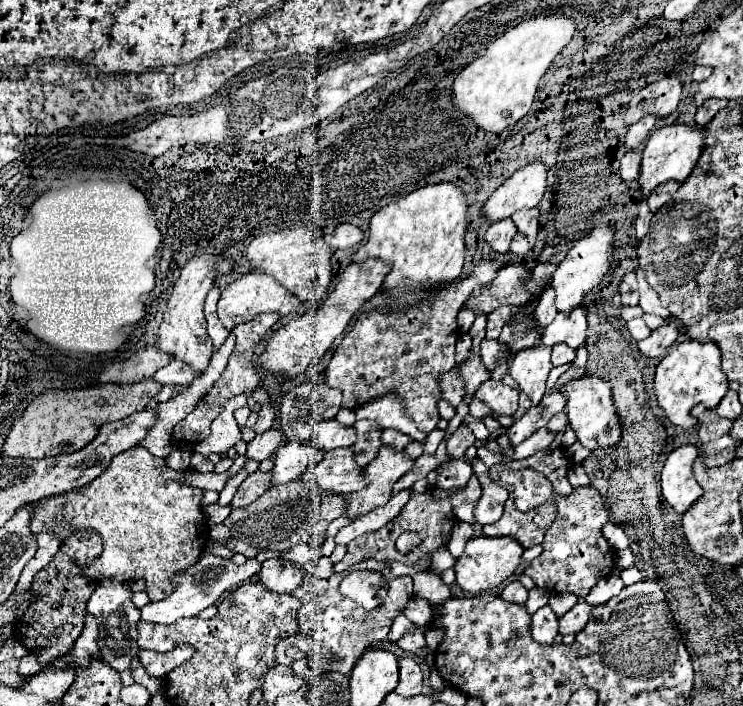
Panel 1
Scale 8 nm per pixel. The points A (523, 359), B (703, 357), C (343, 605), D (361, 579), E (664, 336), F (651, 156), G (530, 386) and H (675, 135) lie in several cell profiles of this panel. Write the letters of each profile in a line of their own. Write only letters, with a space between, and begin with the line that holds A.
A G
B
C
D
E
F H

